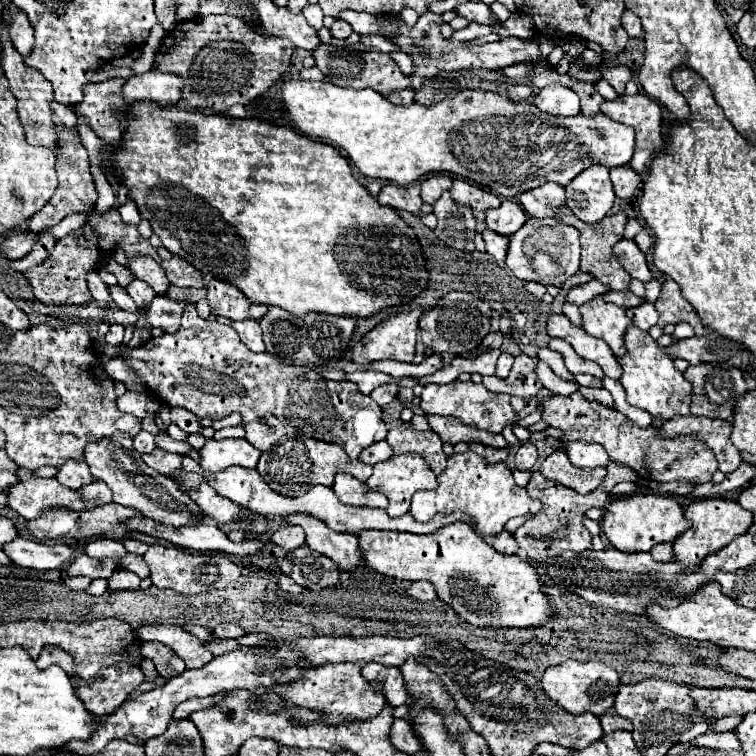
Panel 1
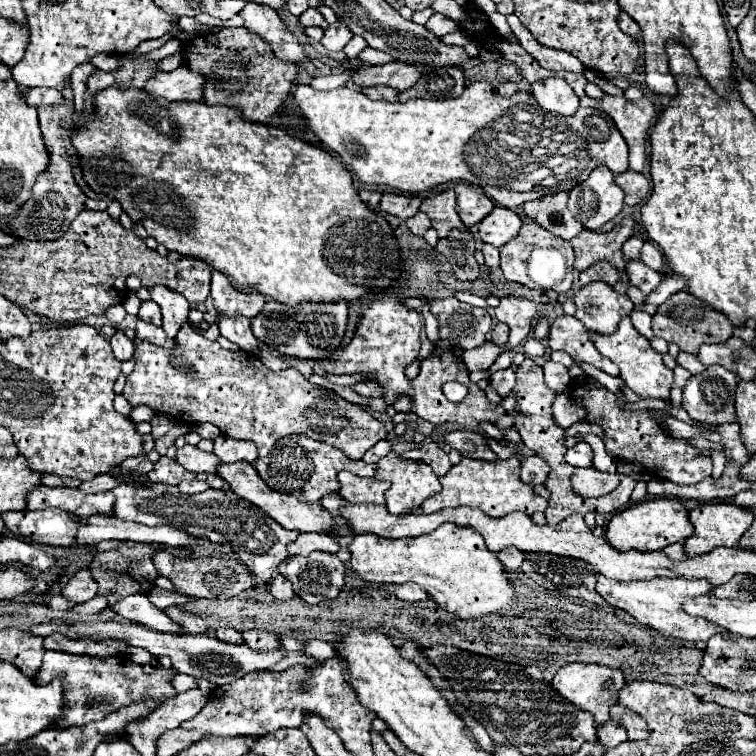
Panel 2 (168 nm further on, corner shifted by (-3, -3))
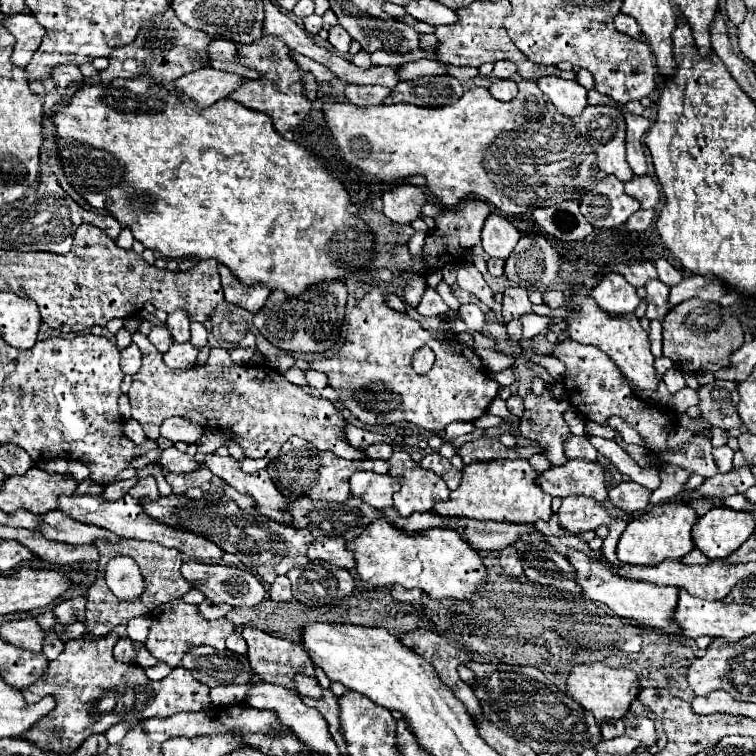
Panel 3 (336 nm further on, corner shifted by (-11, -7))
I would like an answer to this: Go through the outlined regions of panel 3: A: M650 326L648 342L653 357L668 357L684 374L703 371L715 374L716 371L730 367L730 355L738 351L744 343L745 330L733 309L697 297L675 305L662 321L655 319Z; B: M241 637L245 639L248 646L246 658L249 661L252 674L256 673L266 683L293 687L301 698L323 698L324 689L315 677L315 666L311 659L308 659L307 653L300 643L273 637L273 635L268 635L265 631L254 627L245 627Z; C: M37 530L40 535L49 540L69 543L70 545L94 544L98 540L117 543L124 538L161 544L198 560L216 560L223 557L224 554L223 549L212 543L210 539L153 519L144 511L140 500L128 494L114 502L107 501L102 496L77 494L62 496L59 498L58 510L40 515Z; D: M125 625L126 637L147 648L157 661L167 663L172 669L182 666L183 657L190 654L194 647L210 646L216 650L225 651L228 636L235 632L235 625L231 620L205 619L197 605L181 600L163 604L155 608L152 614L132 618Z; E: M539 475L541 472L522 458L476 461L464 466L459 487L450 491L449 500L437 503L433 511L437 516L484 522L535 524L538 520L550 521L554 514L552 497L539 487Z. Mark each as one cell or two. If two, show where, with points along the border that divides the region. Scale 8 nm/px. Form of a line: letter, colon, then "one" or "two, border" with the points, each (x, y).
A: two, border (662, 321), (661, 338), (662, 355)
B: two, border (314, 676), (299, 672), (293, 678), (293, 686)
C: two, border (57, 510), (61, 510), (80, 522), (95, 524), (114, 533), (120, 539)
D: two, border (148, 616), (147, 638), (144, 646)
E: one

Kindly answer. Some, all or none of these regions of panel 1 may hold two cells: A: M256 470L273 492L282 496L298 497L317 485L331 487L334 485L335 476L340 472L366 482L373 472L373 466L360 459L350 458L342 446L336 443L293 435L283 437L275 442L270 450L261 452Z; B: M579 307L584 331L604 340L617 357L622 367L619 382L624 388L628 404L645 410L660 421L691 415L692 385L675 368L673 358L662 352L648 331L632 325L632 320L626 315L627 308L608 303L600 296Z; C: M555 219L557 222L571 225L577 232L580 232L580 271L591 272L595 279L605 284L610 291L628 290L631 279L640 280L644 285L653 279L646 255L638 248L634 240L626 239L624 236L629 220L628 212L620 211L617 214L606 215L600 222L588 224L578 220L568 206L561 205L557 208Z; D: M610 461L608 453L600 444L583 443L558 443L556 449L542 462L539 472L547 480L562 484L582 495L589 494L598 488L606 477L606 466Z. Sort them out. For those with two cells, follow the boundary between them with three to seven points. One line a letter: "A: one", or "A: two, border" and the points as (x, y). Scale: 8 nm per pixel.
A: one
B: two, border (631, 325), (623, 334), (624, 353), (617, 357)
C: two, border (624, 236), (612, 247), (612, 250), (617, 261), (631, 278)
D: two, border (556, 449), (561, 449), (569, 461), (578, 467), (604, 467)

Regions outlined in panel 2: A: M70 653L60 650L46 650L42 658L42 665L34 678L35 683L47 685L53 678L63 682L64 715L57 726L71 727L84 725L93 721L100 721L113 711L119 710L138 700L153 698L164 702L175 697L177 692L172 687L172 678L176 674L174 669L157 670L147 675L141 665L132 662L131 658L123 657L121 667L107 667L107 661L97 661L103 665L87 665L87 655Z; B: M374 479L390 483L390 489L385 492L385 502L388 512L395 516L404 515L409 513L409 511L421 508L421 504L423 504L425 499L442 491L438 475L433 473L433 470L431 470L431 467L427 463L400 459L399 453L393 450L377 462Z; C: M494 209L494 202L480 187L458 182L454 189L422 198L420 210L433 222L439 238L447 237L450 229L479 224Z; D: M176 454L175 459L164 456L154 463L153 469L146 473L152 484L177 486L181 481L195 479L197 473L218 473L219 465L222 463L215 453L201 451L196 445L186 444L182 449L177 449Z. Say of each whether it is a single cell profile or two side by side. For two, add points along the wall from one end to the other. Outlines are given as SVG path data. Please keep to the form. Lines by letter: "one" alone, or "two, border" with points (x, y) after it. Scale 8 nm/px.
A: one
B: one
C: two, border (454, 189), (455, 207), (464, 225)
D: two, border (174, 460), (185, 467), (196, 473)

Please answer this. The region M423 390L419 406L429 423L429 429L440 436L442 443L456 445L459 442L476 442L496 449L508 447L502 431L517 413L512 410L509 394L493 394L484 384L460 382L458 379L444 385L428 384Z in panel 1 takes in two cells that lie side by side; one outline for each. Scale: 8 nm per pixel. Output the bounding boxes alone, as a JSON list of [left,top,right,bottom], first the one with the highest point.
[[420,382,516,434],[425,415,508,449]]

